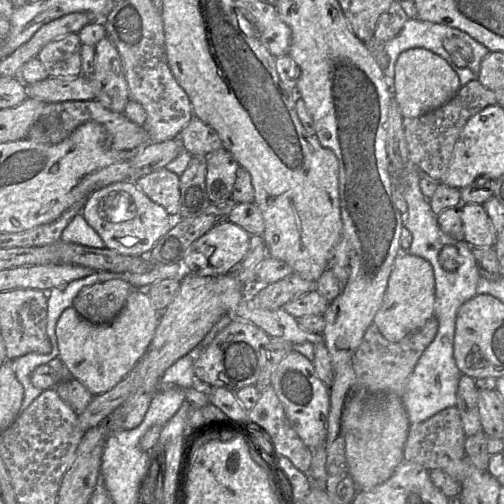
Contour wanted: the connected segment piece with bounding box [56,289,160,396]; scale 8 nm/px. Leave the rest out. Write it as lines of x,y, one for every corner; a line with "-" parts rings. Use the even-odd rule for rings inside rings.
138,289
129,294
122,311
108,324
92,324
82,318
73,306
68,307
62,312
56,325
59,357
73,379
81,382
93,396
103,394
118,384
146,353
154,337
159,315
160,312
154,308
149,295

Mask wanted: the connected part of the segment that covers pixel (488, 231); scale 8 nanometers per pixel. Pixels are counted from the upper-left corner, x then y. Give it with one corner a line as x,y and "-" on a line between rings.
461,203
459,206
464,241
471,247
494,247
496,232
484,206

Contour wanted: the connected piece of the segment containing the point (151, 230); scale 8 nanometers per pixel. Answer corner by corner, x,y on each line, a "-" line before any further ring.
132,180
95,189
87,197
81,213
87,223
99,234
107,248
130,256
148,256
155,243
169,231
174,222
165,208
153,202

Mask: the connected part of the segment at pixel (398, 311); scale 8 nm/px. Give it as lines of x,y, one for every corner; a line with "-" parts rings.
402,251
394,261
387,289
373,323
390,342
397,343
420,330
434,316
435,278
431,264
424,258

